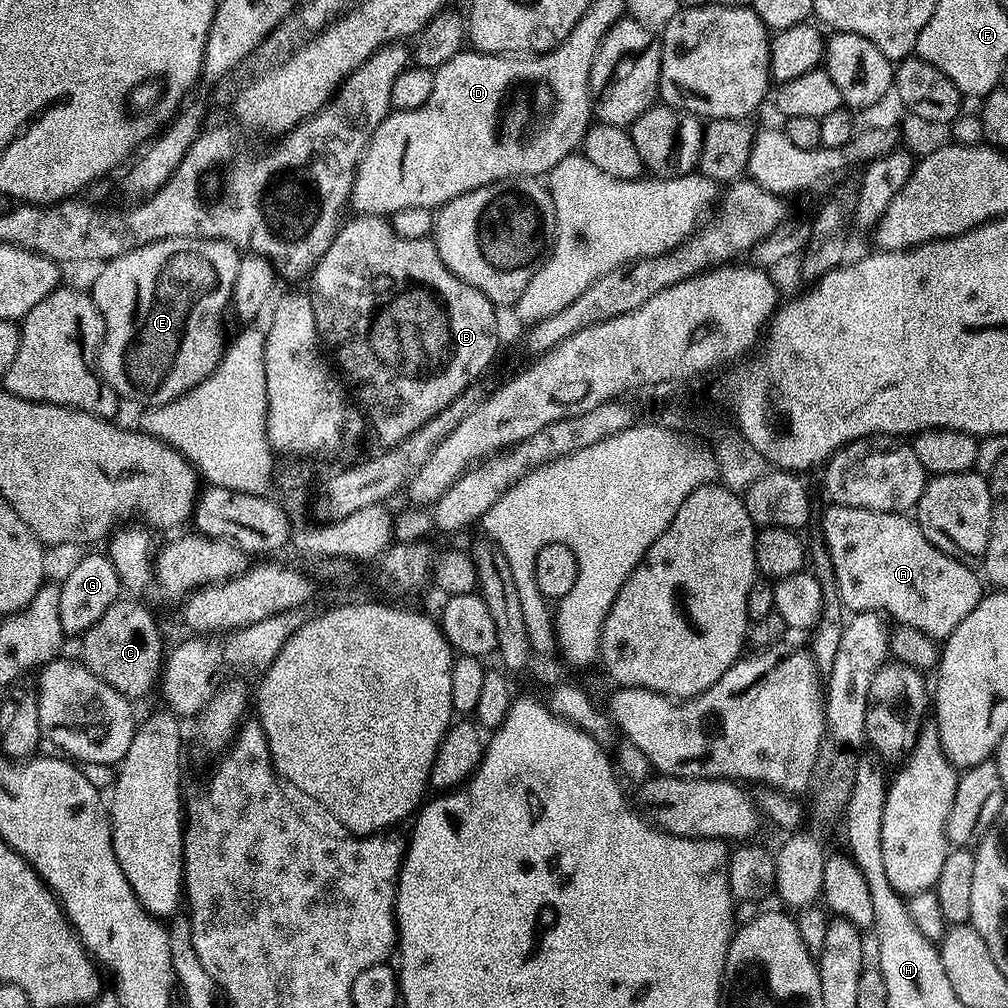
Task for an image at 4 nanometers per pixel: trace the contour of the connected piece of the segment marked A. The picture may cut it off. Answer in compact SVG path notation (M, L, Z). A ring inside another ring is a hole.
M833 503L827 507L820 520L820 528L824 531L822 543L828 547L830 554L839 603L849 613L883 610L897 625L916 627L932 640L943 642L955 630L958 622L962 622L962 618L966 618L966 614L978 606L981 596L985 595L986 588L977 569L938 550L938 546L934 546L930 538L922 534L919 524L911 515L875 512Z

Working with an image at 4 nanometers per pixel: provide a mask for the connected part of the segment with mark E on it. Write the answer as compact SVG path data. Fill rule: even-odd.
M166 238L154 242L150 246L142 246L138 250L130 250L118 258L107 261L104 268L96 276L96 281L90 287L92 301L98 306L98 310L104 319L104 342L98 353L98 367L104 382L115 390L117 397L133 400L139 406L151 406L165 404L182 394L186 394L194 386L198 386L220 364L220 358L224 355L226 339L224 340L224 312L229 311L234 290L234 278L238 278L238 266L241 253L236 245L225 240L199 240L198 238Z

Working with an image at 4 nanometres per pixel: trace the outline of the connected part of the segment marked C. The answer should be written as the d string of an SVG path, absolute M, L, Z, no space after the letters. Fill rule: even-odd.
M139 599L115 600L110 610L106 610L106 614L102 614L102 618L98 618L98 622L94 622L94 626L90 626L90 630L86 630L82 637L84 667L129 698L144 696L151 688L153 691L162 676L166 661L164 636L160 633L151 610L136 600Z

